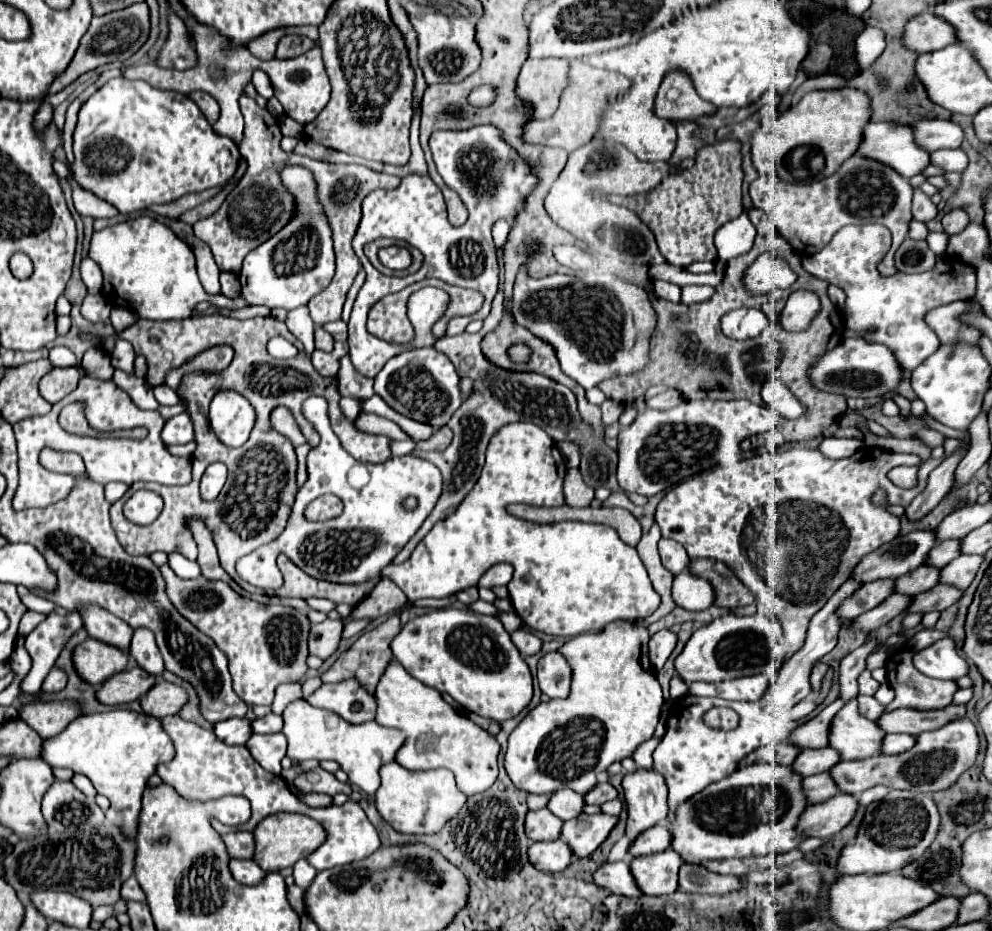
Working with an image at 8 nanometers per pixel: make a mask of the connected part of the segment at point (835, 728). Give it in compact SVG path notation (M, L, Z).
M856 699L848 701L844 709L834 717L830 729L830 747L840 751L842 759L866 759L882 751L882 739L886 733L876 721L864 719L858 713Z

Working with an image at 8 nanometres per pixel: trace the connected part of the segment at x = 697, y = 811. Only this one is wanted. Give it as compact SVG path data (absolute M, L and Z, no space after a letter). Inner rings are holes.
M752 763L712 783L702 795L694 795L678 807L672 849L688 863L760 856L773 860L778 854L798 848L806 839L798 833L798 821L806 807L802 775L776 763Z

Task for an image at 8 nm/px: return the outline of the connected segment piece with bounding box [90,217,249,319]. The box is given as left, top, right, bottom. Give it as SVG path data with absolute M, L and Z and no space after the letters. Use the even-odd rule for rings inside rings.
M140 217L136 221L126 221L126 223L96 231L90 243L90 259L94 259L104 273L102 295L116 307L136 311L142 319L186 319L192 315L192 309L200 301L231 311L249 306L244 298L231 300L223 295L213 296L202 291L202 285L196 275L196 259L194 259L192 249L182 239L178 239L166 225L158 223L152 217Z

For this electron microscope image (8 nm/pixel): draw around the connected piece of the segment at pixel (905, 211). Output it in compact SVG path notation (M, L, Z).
M852 155L832 177L812 183L786 183L776 175L776 171L770 171L752 181L750 197L754 207L766 211L772 229L776 227L792 249L804 255L822 251L844 225L886 225L892 233L892 247L878 265L878 271L882 275L896 273L894 251L906 239L908 223L912 221L912 185L892 167L862 155Z

